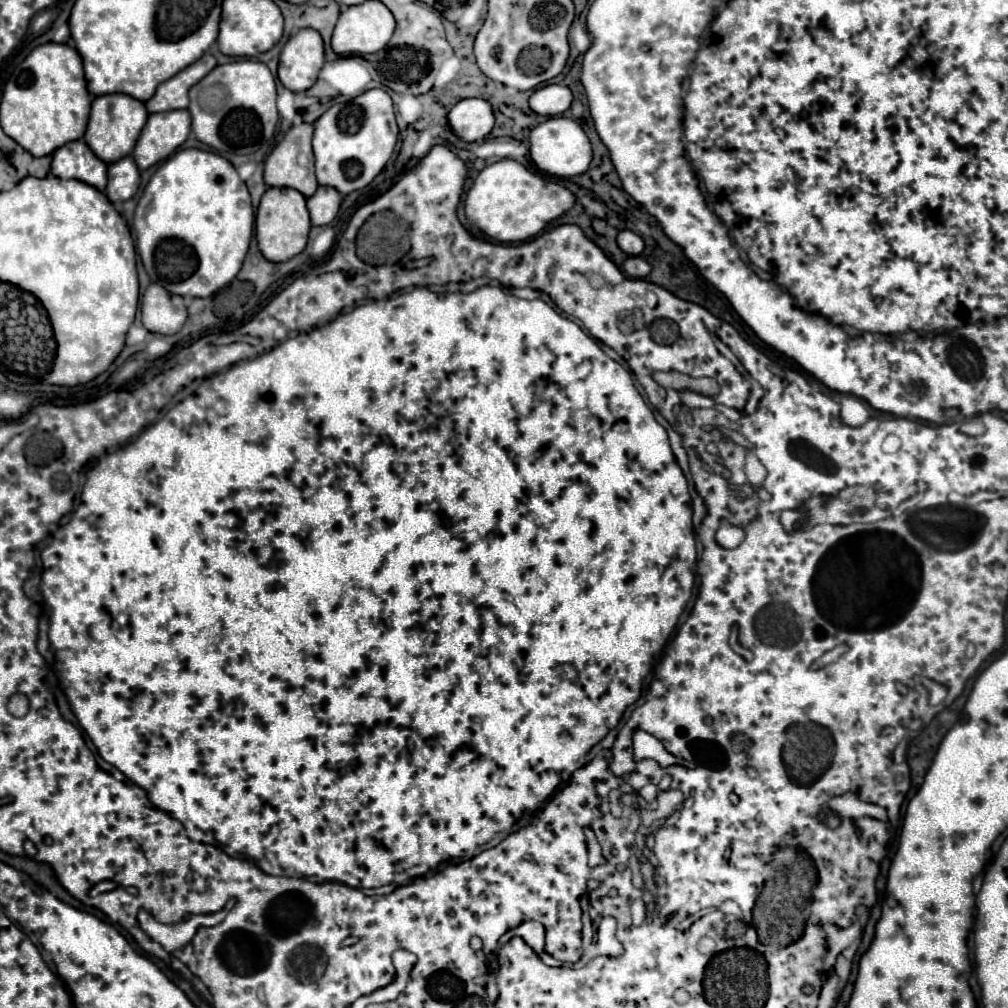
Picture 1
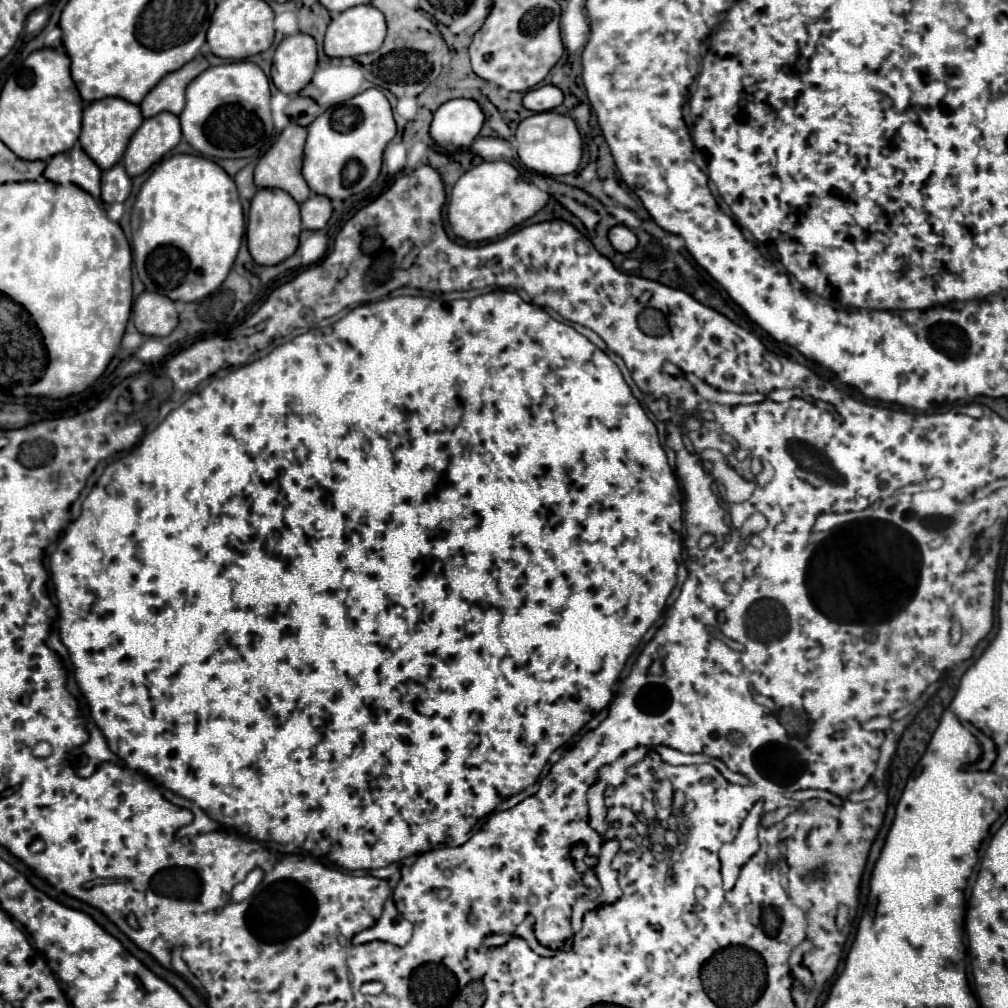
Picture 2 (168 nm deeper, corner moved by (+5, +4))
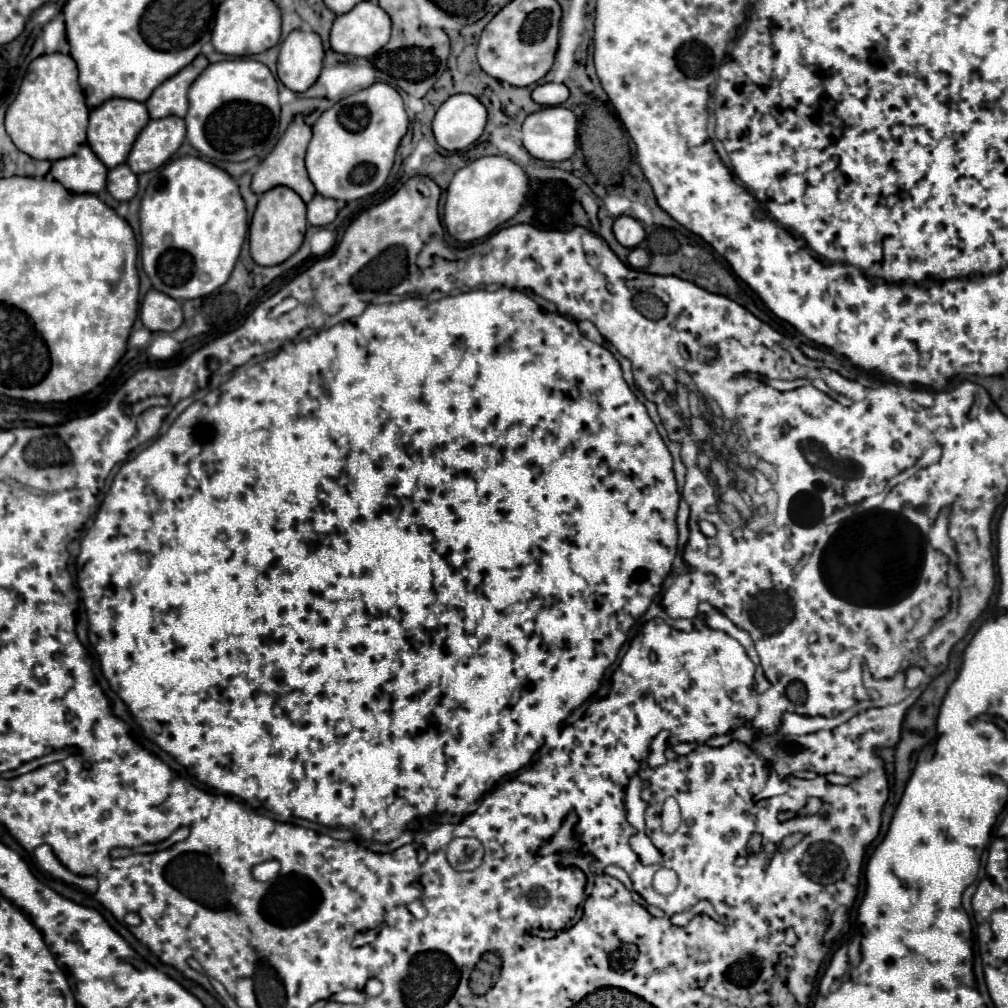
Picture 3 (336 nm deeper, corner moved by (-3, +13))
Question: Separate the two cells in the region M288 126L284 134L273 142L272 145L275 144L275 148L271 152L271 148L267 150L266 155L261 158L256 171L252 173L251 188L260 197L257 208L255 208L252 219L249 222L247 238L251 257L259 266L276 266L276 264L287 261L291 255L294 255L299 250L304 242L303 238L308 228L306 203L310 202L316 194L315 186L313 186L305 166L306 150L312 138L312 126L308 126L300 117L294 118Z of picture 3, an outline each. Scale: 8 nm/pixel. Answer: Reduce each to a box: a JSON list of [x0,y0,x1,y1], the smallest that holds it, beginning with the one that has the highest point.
[[251,117,316,202],[248,186,308,266]]

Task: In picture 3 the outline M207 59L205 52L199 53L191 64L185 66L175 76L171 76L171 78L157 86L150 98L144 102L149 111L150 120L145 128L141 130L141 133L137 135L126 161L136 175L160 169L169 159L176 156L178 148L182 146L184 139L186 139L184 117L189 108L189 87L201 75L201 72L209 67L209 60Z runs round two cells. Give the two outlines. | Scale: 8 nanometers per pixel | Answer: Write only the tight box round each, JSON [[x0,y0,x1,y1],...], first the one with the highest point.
[[144,52,209,119],[127,116,186,175]]

